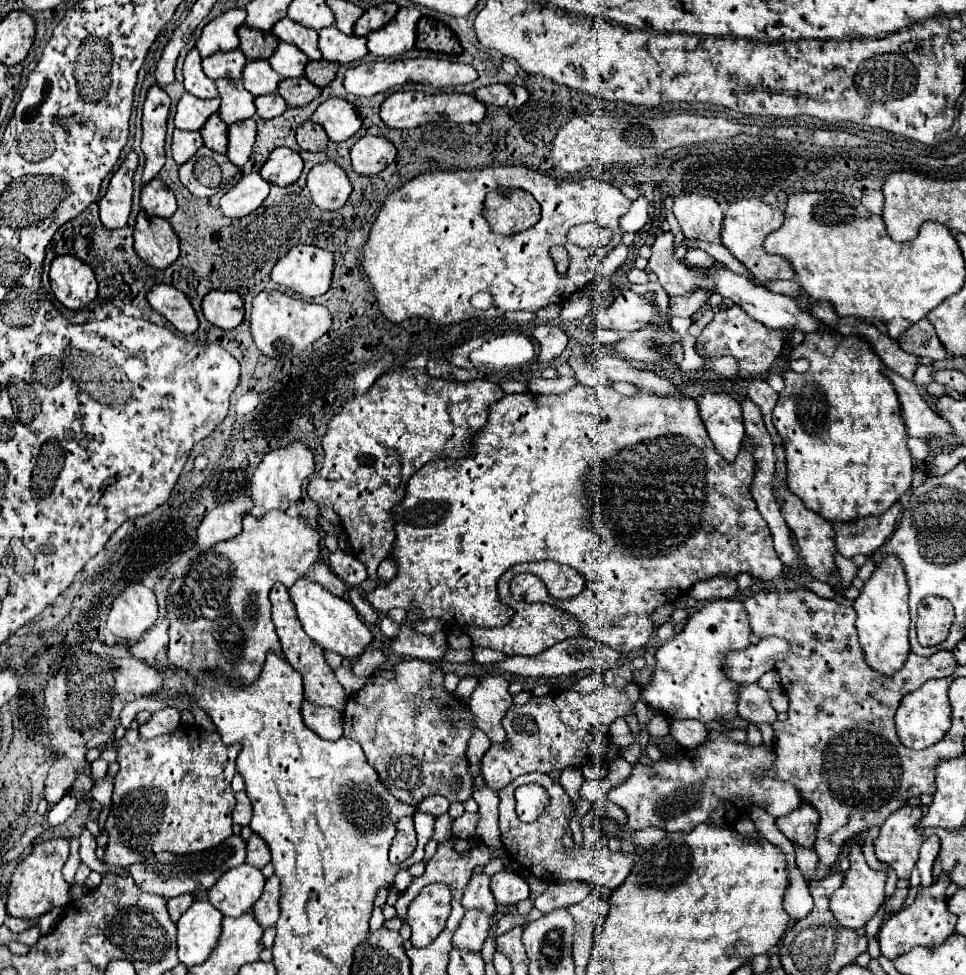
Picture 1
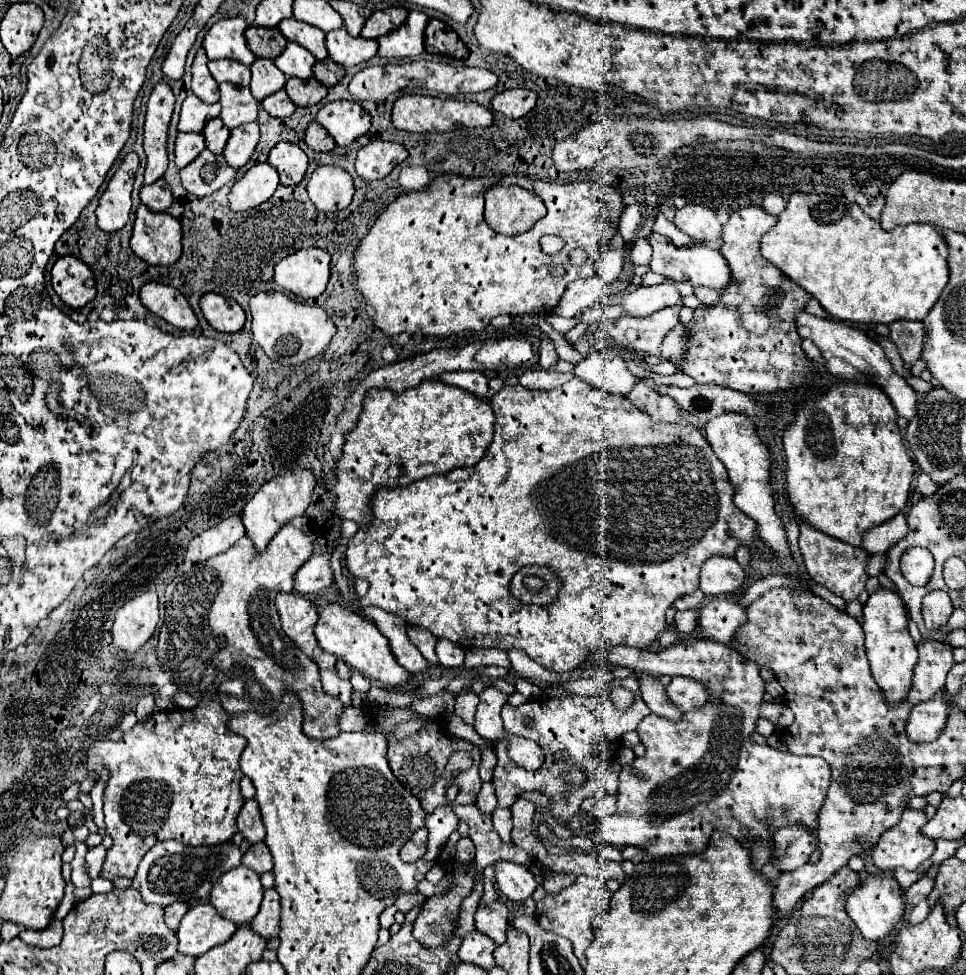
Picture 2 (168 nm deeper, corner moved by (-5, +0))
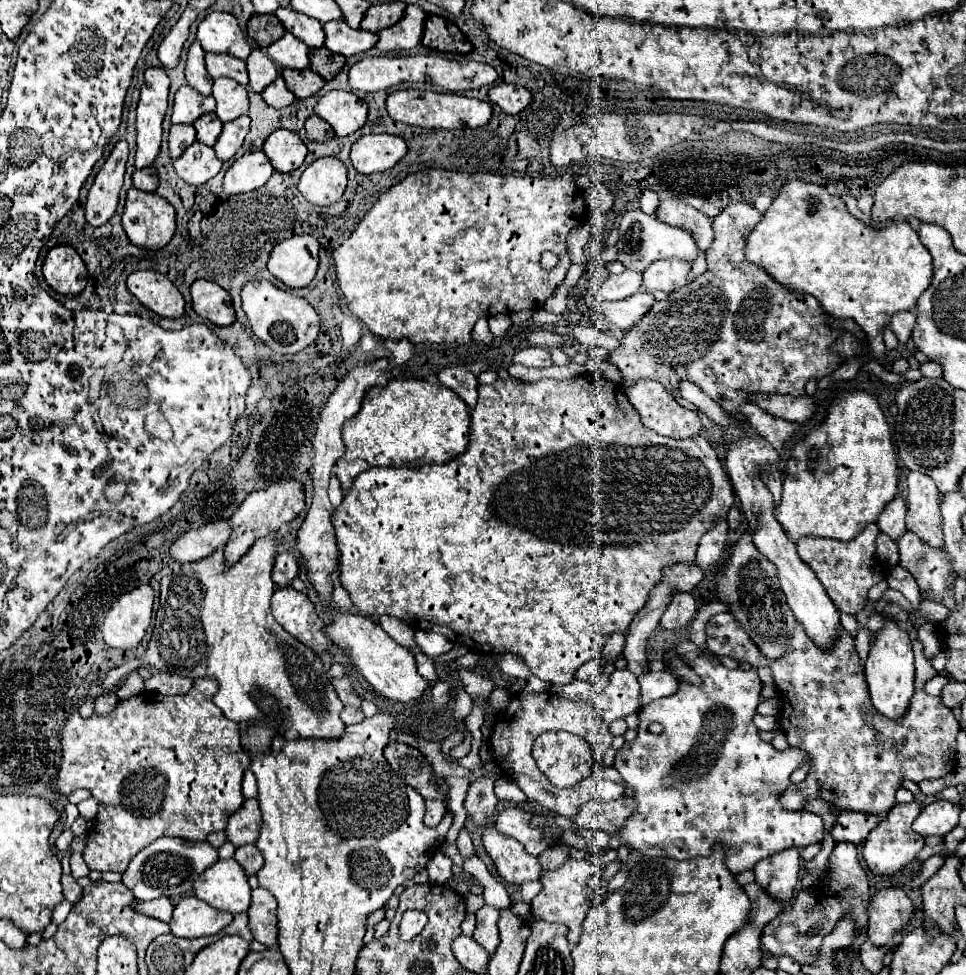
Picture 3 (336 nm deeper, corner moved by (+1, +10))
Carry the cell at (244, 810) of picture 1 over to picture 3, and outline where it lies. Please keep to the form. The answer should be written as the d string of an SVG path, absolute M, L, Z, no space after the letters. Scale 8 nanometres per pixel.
M256 798L244 800L244 804L228 818L226 834L228 840L234 846L244 846L244 844L254 844L260 834L260 824L262 824L262 812L258 808Z

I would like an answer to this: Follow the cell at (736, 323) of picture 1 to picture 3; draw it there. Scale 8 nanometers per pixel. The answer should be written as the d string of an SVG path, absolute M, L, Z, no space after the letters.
M730 202L712 222L714 242L706 250L706 272L684 288L672 292L668 300L656 302L650 314L646 314L644 320L640 320L626 332L620 348L612 350L610 360L618 366L624 388L640 378L658 380L668 392L678 390L680 380L698 384L728 414L746 416L748 424L780 452L784 448L784 442L798 430L798 426L794 422L766 414L756 404L750 404L742 394L770 392L802 396L804 386L810 378L824 378L842 364L842 358L830 350L830 346L840 338L842 330L834 330L826 324L826 320L822 318L822 306L816 298L792 292L782 284L776 284L776 280L768 280L760 266L746 260L746 236L754 230L760 218L762 212L758 212L752 204Z

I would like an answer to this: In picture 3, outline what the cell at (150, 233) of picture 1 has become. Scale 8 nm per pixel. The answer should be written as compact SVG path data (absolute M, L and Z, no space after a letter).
M130 188L122 226L134 246L160 250L176 232L176 212L162 196Z

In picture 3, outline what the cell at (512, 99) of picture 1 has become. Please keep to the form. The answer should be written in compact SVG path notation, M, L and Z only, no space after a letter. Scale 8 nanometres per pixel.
M498 84L490 88L488 96L490 96L490 102L498 104L506 114L518 114L532 100L530 92L518 84Z

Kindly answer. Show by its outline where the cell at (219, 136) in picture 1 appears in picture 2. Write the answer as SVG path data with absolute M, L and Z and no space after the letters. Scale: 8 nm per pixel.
M220 118L210 120L210 122L204 126L202 134L204 134L204 138L206 138L206 148L208 148L210 152L214 152L214 154L222 154L226 142L228 142L228 138L230 138L230 130L222 124L222 120L220 120Z

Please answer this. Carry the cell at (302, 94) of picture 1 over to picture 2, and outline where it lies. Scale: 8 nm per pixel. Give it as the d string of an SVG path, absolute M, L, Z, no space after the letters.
M290 78L284 88L296 106L314 106L328 94L328 88L322 86L316 78Z

